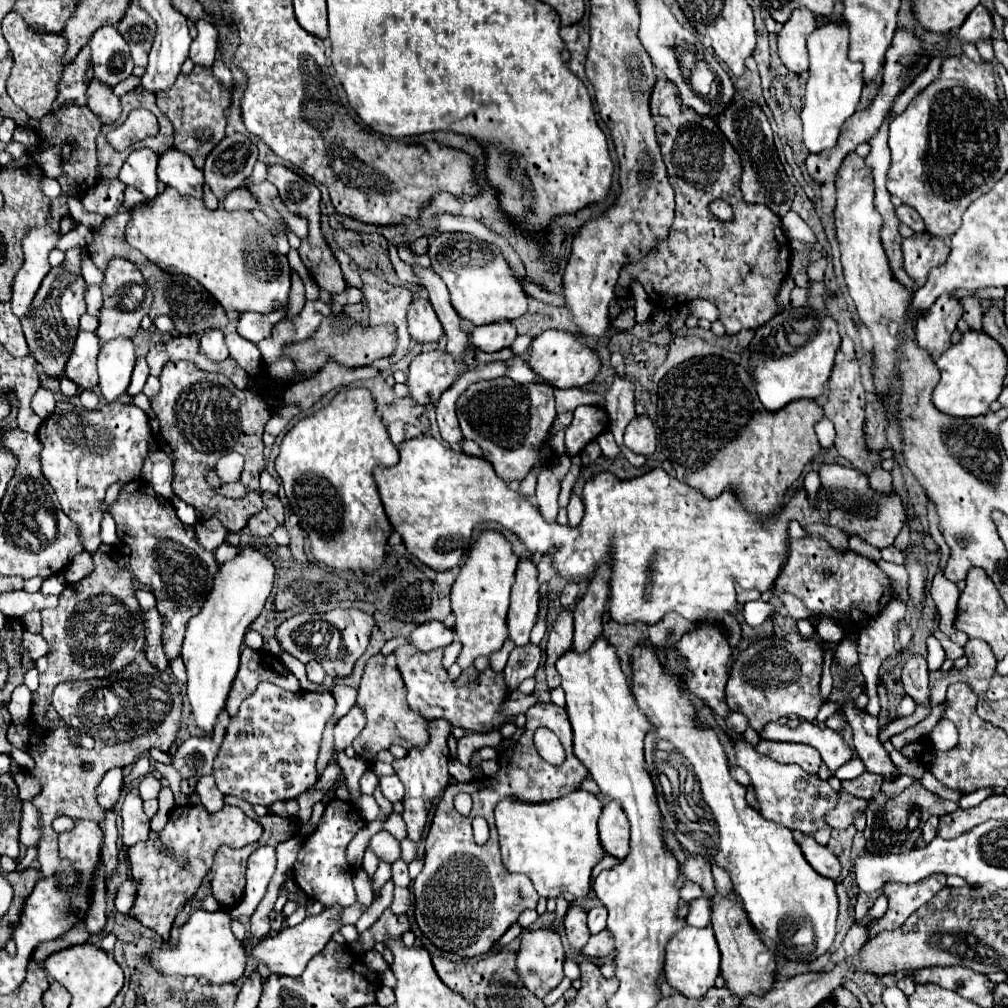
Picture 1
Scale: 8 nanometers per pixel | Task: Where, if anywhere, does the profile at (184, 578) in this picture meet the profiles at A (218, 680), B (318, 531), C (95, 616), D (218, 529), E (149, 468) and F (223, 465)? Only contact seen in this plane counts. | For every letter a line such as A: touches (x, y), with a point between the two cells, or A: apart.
A: touches (199, 610)
B: apart
C: touches (131, 571)
D: touches (199, 540)
E: touches (154, 489)
F: apart

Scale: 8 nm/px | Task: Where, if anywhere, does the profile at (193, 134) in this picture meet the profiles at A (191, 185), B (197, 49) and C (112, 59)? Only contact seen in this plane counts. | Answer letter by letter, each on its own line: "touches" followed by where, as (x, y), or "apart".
A: touches (188, 156)
B: touches (202, 66)
C: apart

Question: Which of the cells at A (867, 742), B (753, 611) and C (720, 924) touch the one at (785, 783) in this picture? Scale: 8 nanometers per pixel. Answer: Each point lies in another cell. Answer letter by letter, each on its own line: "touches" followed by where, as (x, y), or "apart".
A: apart
B: apart
C: apart

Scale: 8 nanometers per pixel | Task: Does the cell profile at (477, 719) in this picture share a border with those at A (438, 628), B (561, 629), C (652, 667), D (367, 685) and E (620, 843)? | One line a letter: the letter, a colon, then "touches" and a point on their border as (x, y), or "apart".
A: touches (423, 652)
B: apart
C: apart
D: touches (406, 690)
E: apart

